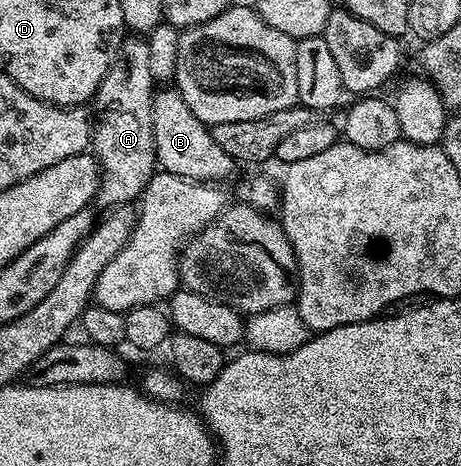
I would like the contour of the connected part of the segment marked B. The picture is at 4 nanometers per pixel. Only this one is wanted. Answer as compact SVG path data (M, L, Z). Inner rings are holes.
M167 86L156 91L153 102L153 134L155 135L155 158L164 172L172 172L186 180L200 182L223 182L237 169L237 162L213 142L210 127L199 121L197 114L189 110L182 96L174 87Z

